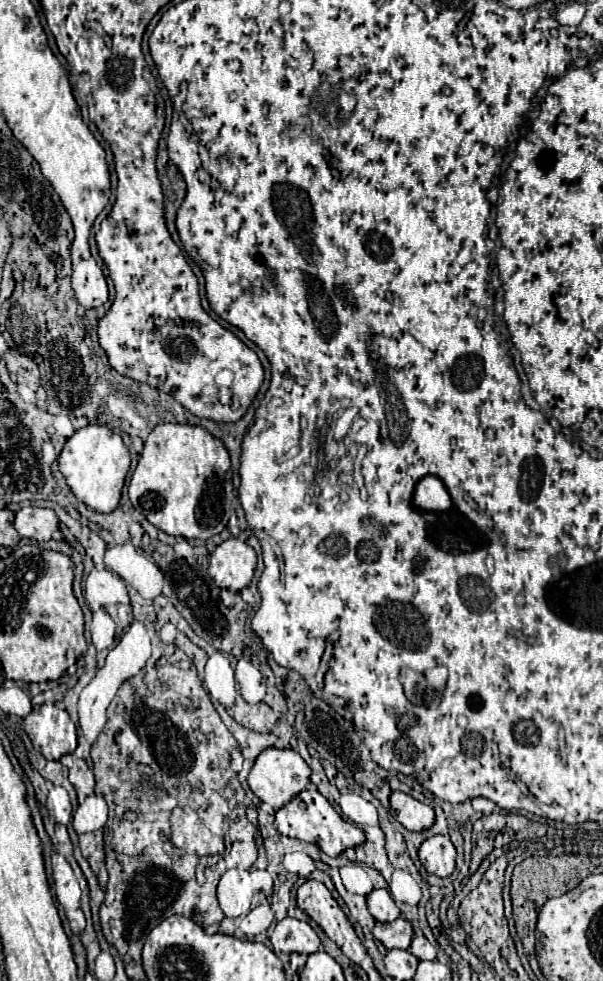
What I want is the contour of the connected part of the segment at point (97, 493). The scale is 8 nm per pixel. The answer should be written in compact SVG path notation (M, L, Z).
M88 425L66 441L58 463L60 473L80 503L98 513L112 513L118 507L122 487L130 471L130 453L120 435L104 425Z

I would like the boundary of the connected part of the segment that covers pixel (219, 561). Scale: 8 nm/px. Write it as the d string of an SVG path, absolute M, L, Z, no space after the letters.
M228 539L210 555L208 575L222 589L242 591L250 585L256 569L256 553L244 541Z

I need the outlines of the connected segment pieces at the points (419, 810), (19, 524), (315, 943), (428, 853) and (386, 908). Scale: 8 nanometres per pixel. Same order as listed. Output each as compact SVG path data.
M402 791L390 795L390 811L408 831L422 831L434 823L434 809Z
M22 507L16 513L14 527L20 537L34 539L38 543L50 541L52 533L58 529L58 517L52 509L42 507Z
M284 917L282 921L276 923L270 935L270 943L276 953L310 955L320 947L320 937L310 927L310 923L294 919L294 917Z
M434 835L426 839L418 849L418 857L426 871L438 877L448 877L456 867L456 849L448 835Z
M374 889L368 895L368 911L376 921L394 921L400 917L400 911L386 889Z

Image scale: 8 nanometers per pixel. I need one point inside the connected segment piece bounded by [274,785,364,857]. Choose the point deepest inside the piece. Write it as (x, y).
(309, 816)

